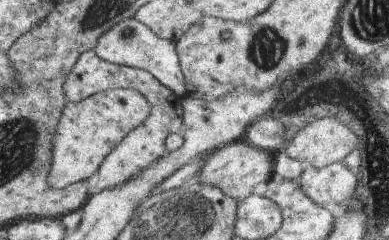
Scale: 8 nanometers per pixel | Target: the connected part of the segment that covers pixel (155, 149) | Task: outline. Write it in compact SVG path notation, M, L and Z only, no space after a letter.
M93 50L81 53L74 62L72 69L64 80L64 98L67 101L80 101L93 93L102 93L109 89L133 89L141 93L150 104L147 118L136 126L111 152L105 156L96 170L93 184L100 192L112 189L138 175L149 165L159 160L165 154L164 140L171 133L182 130L181 98L176 97L147 71L116 65L101 60Z

